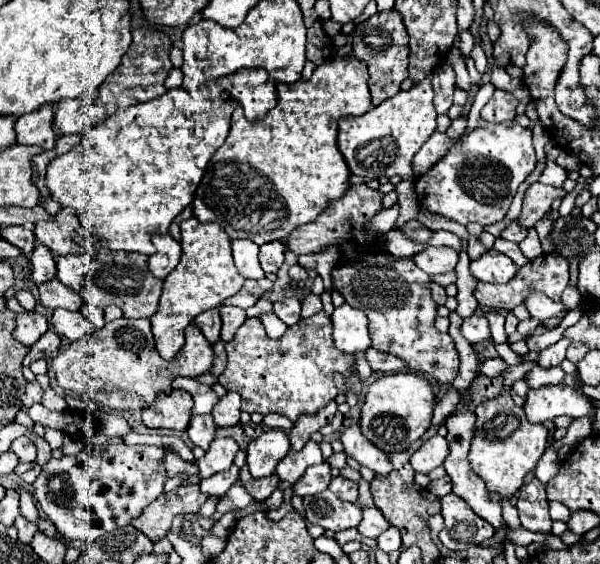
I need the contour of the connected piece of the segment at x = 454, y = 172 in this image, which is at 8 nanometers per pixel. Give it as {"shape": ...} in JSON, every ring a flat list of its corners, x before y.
{"shape":[[479,121,477,129,459,139,445,157,441,157,431,171,417,177,415,191,419,205,437,215,449,217,461,225,471,221,485,225,501,221,517,193,517,187,535,169,535,147,531,143,531,129,519,123,485,123]]}

